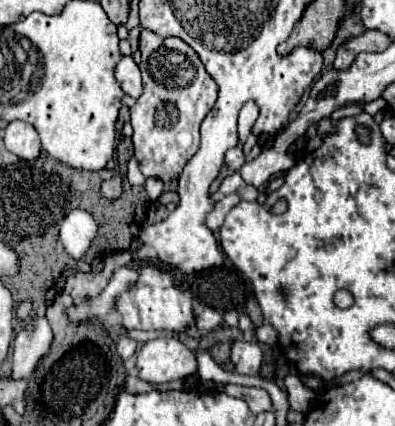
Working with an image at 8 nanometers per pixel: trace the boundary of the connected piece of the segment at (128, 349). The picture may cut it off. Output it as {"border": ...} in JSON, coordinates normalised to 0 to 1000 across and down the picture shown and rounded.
{"border":[[[311,791],[311,796],[296,805],[296,824],[301,824],[301,833],[306,833],[311,843],[327,843],[327,838],[342,829],[342,819],[347,819],[347,800],[332,796],[332,791]]]}

